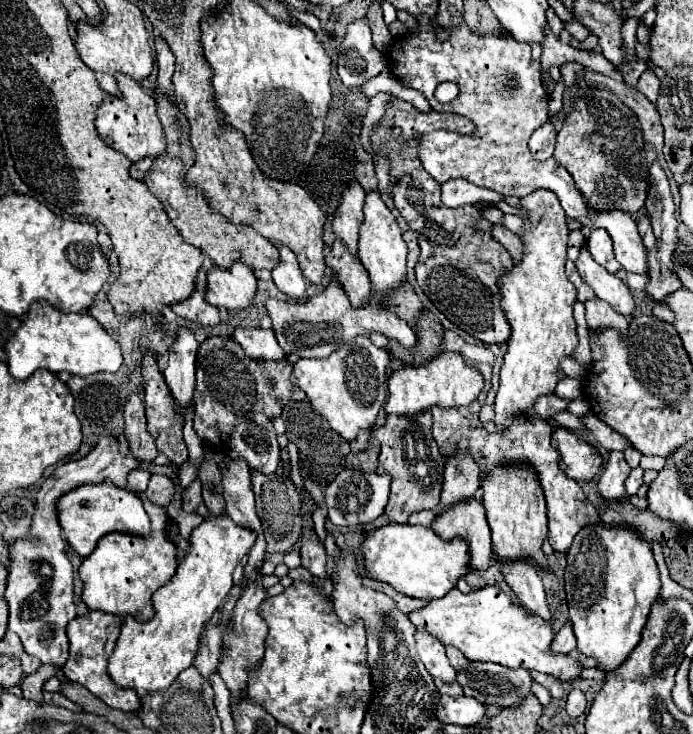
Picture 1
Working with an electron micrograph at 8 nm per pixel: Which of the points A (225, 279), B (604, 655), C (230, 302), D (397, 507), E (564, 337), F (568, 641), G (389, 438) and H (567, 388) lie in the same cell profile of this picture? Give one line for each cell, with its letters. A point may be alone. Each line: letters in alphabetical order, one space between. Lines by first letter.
A C
B
D G
E
F
H

